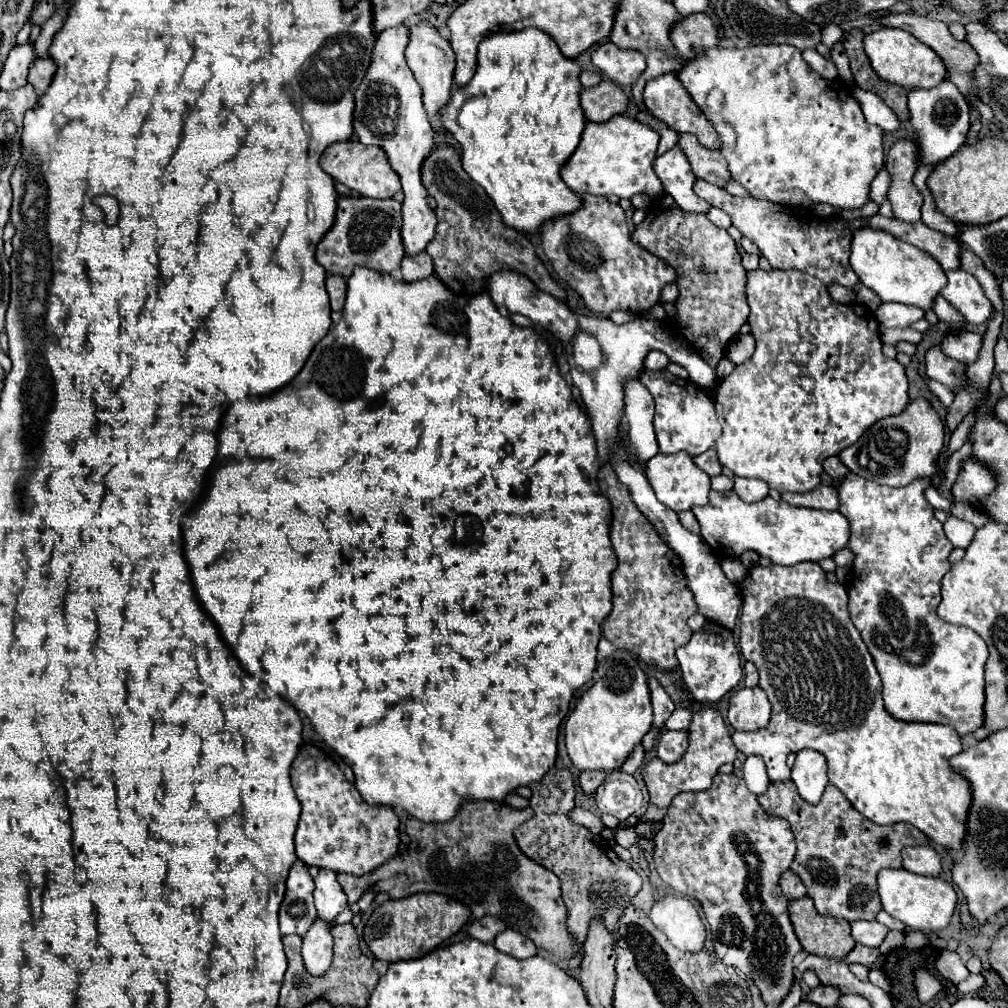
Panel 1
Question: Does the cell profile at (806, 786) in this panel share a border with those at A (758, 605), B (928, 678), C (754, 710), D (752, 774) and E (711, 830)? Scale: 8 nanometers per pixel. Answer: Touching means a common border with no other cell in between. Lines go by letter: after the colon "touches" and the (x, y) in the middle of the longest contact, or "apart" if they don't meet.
A: touches (823, 756)
B: apart
C: apart
D: apart
E: apart

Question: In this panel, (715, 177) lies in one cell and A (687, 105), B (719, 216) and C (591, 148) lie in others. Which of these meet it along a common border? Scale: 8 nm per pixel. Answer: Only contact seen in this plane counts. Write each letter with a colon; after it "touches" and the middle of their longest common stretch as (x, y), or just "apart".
A: touches (699, 141)
B: apart
C: apart

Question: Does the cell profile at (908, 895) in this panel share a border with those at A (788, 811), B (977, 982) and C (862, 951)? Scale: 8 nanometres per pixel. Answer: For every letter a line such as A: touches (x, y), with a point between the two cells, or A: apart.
A: touches (877, 885)
B: apart
C: apart

